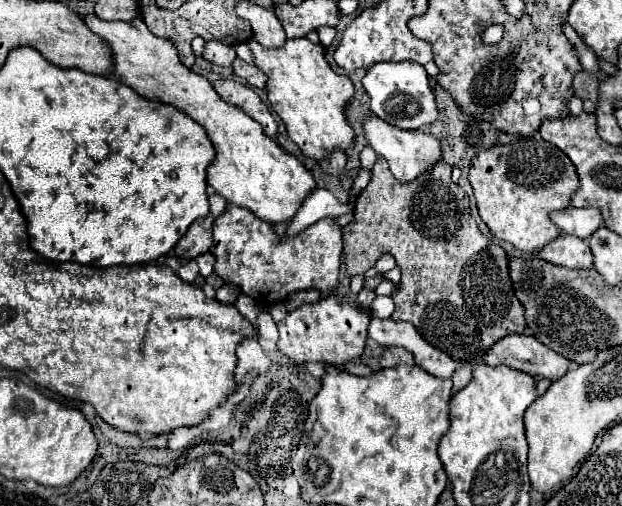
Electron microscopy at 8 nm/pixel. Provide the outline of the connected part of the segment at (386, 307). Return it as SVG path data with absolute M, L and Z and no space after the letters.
M375 297L373 305L371 305L373 315L375 315L375 317L383 317L383 319L385 319L385 317L391 317L393 309L395 309L395 303L393 303L391 297Z

